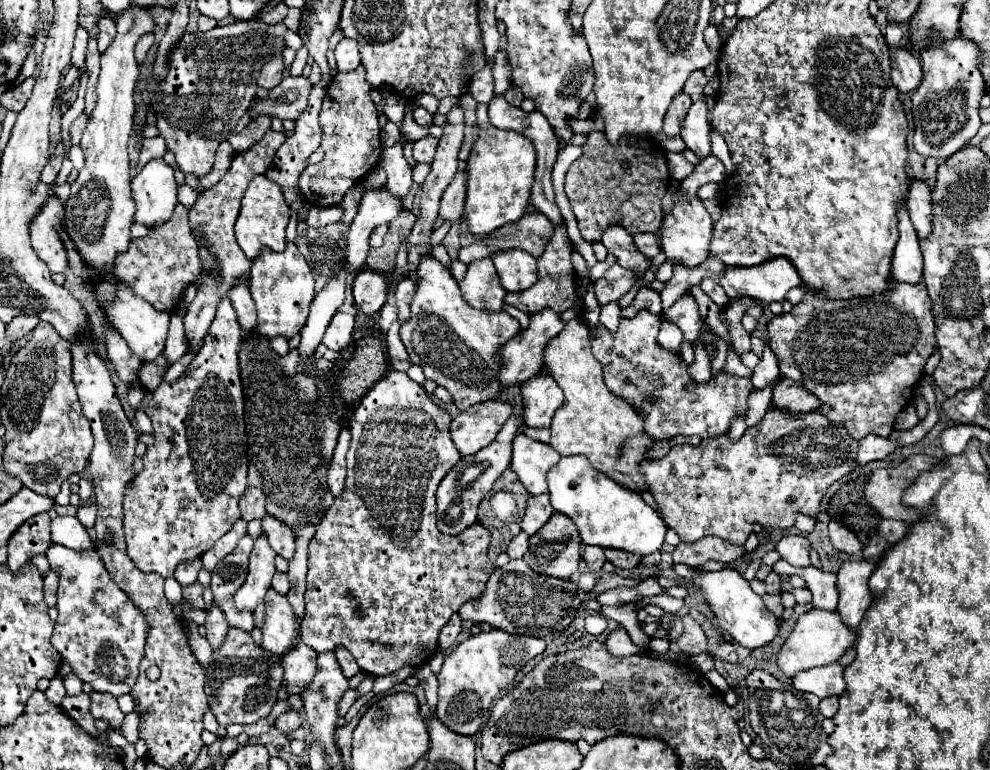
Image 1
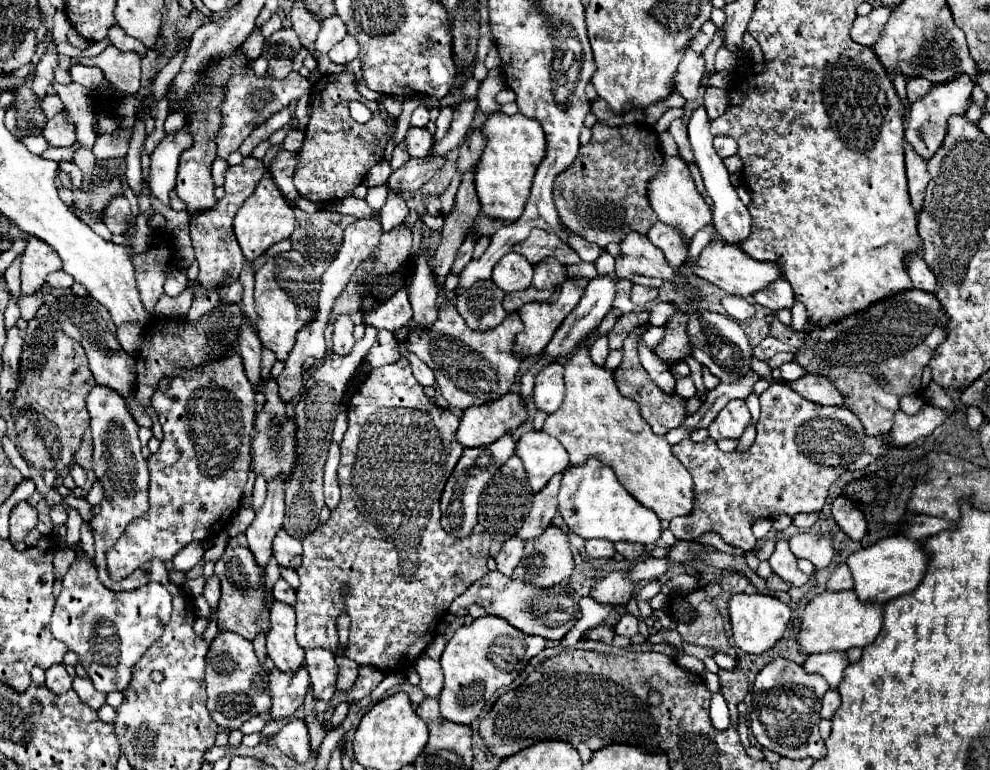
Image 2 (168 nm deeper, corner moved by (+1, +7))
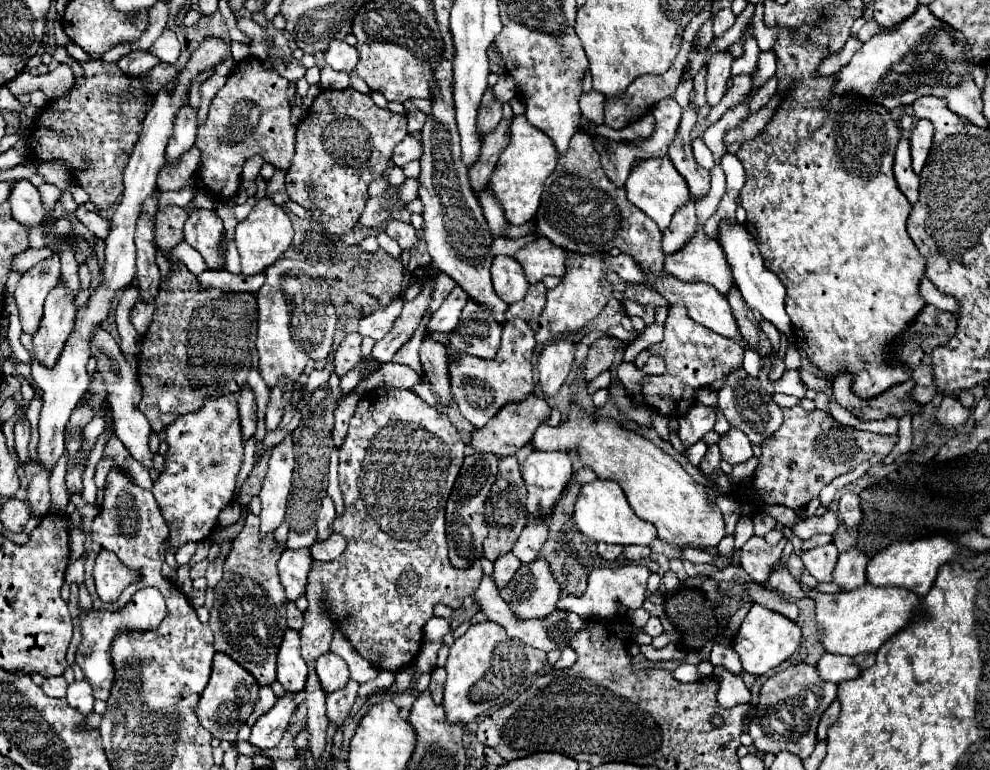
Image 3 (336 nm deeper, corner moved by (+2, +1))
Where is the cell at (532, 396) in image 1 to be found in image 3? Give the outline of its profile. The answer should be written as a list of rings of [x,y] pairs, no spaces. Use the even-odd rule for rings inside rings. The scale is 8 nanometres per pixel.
[[[561,340],[557,344],[547,344],[539,356],[539,386],[545,396],[557,396],[563,386],[571,364],[573,364],[575,348],[571,342]]]

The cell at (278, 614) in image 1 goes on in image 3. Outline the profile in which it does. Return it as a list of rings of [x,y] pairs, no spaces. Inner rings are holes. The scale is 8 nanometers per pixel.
[[[287,628],[277,654],[277,680],[287,692],[301,692],[307,680],[307,664],[299,652],[299,632]]]

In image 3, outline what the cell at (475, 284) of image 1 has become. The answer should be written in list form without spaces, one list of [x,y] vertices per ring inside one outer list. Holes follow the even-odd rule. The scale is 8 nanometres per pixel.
[[[467,302],[459,326],[451,332],[449,346],[451,350],[473,354],[479,358],[495,358],[501,342],[501,328],[495,322],[495,314],[487,310],[487,306],[479,306],[479,302]]]

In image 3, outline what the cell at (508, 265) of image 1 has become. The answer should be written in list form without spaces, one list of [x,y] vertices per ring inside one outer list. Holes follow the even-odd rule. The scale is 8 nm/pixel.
[[[495,256],[491,266],[491,278],[497,296],[507,304],[519,302],[529,290],[529,282],[523,274],[523,268],[511,256]]]

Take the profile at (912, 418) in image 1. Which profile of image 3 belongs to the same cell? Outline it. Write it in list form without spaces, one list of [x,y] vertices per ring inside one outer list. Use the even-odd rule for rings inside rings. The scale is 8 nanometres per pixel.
[[[945,396],[941,406],[935,412],[935,424],[943,426],[943,428],[957,428],[969,418],[969,414],[971,414],[969,408],[963,408],[957,398]]]

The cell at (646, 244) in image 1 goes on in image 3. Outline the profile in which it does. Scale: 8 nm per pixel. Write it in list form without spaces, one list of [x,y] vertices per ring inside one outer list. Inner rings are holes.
[[[687,202],[671,220],[669,228],[663,232],[663,240],[661,240],[661,250],[669,256],[679,252],[683,246],[687,246],[687,242],[695,236],[699,218],[695,214],[695,206],[693,202]]]

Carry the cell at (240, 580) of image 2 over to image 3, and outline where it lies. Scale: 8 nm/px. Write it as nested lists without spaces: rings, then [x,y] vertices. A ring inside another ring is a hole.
[[[249,514],[223,564],[223,578],[215,588],[215,604],[211,608],[209,626],[215,634],[215,650],[229,654],[251,674],[255,674],[259,686],[275,680],[275,656],[287,630],[287,598],[277,576],[277,560],[283,548],[285,546],[273,546],[273,536],[261,540],[259,518]]]

